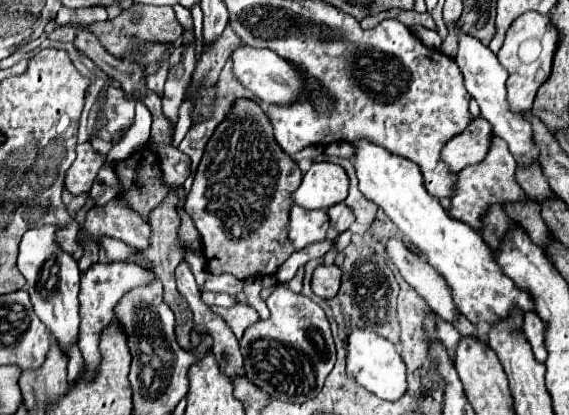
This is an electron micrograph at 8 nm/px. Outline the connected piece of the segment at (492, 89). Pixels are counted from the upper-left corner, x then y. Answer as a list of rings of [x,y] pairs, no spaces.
[[[458,20],[454,22],[454,32],[458,36],[458,52],[456,52],[454,60],[460,66],[466,90],[470,92],[470,96],[480,106],[482,118],[486,118],[492,124],[494,134],[498,134],[502,140],[506,140],[506,144],[510,146],[510,152],[516,158],[516,162],[530,164],[532,160],[538,158],[538,148],[532,142],[532,126],[530,126],[530,122],[522,114],[514,114],[508,108],[508,102],[506,102],[506,78],[508,78],[508,72],[506,72],[506,68],[498,62],[496,54],[488,46],[484,46],[478,38],[470,36],[468,32],[464,32],[460,28]]]

